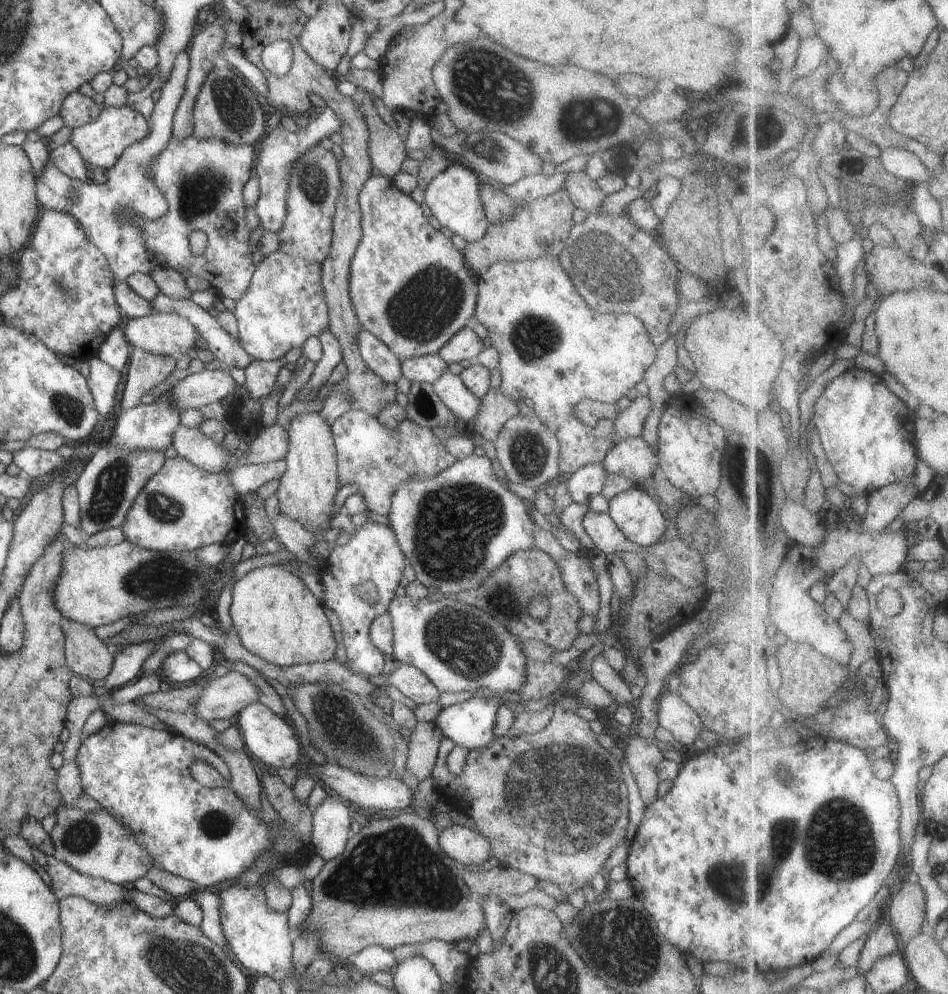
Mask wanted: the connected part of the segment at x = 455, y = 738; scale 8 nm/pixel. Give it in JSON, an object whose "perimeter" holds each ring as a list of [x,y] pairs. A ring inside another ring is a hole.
{"perimeter":[[[475,694],[471,699],[457,705],[447,706],[441,709],[434,721],[444,737],[454,745],[466,747],[469,751],[487,747],[493,738],[494,725],[497,720],[497,712],[500,701],[490,694]]]}

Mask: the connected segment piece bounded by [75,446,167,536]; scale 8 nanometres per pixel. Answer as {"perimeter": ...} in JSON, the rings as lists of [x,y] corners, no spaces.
{"perimeter":[[[108,446],[100,448],[76,480],[80,507],[78,530],[92,536],[112,527],[120,527],[136,495],[162,468],[166,459],[160,451],[115,451]]]}

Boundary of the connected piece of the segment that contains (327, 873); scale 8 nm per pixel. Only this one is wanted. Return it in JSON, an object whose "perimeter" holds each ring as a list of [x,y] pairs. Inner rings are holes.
{"perimeter":[[[403,810],[394,815],[388,815],[379,820],[368,821],[366,826],[361,826],[358,833],[352,833],[346,843],[344,852],[333,858],[331,861],[325,862],[319,874],[313,879],[309,889],[312,899],[312,910],[305,919],[299,932],[302,928],[306,933],[313,933],[317,935],[319,940],[319,948],[317,952],[324,952],[331,955],[337,962],[349,962],[356,954],[362,949],[370,945],[383,946],[391,951],[395,947],[404,945],[414,945],[416,943],[423,943],[431,941],[432,939],[446,941],[449,943],[457,943],[465,938],[472,939],[473,941],[478,936],[480,929],[484,926],[486,919],[478,899],[473,896],[468,888],[468,885],[463,879],[463,868],[452,860],[445,852],[439,843],[440,829],[436,826],[434,818],[420,818],[413,810]]]}

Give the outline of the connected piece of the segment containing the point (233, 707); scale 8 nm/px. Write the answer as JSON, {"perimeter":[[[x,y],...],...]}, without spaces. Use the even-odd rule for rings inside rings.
{"perimeter":[[[232,671],[220,678],[211,678],[195,701],[195,714],[203,721],[222,720],[234,722],[237,714],[248,705],[259,702],[259,690],[255,682],[239,672]]]}

